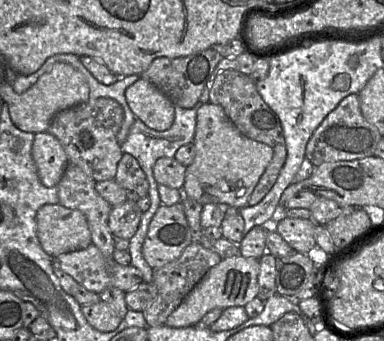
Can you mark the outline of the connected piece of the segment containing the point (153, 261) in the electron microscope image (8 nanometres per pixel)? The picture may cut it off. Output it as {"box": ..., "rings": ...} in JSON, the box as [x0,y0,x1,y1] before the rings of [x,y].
{"box":[142,202,193,269],"rings":[[[182,202],[160,205],[148,227],[142,255],[152,269],[177,259],[193,241]]]}

